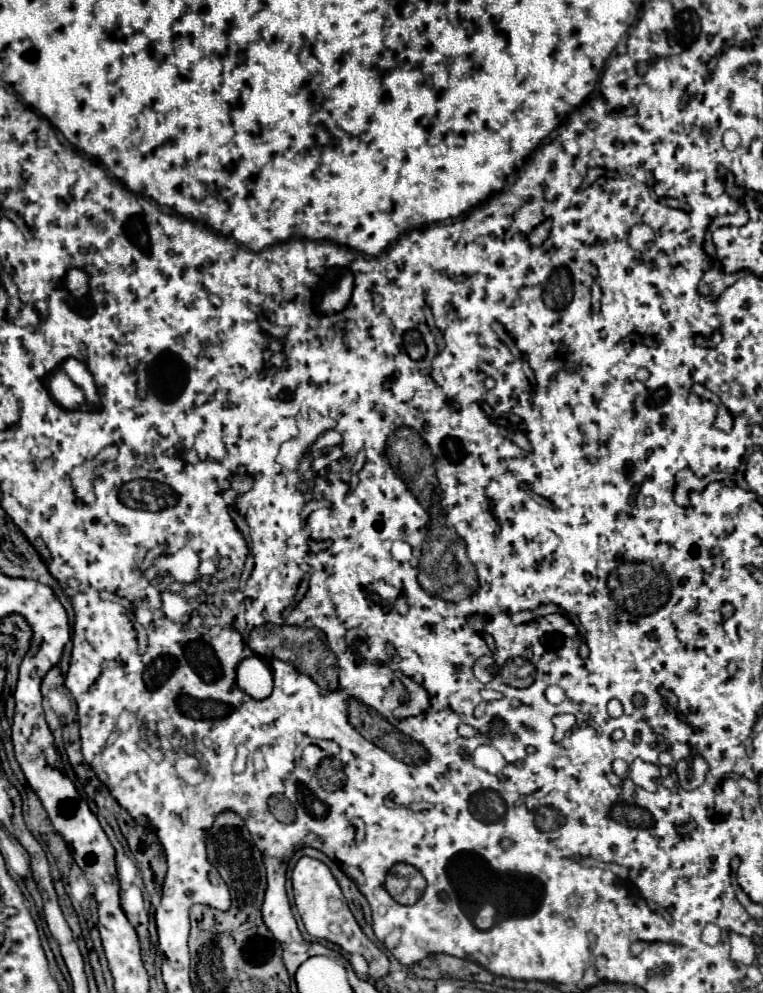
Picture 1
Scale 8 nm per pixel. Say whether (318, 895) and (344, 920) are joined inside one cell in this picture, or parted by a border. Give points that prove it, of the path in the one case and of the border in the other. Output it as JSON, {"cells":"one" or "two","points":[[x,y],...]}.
{"cells":"one","points":[[331,915]]}

